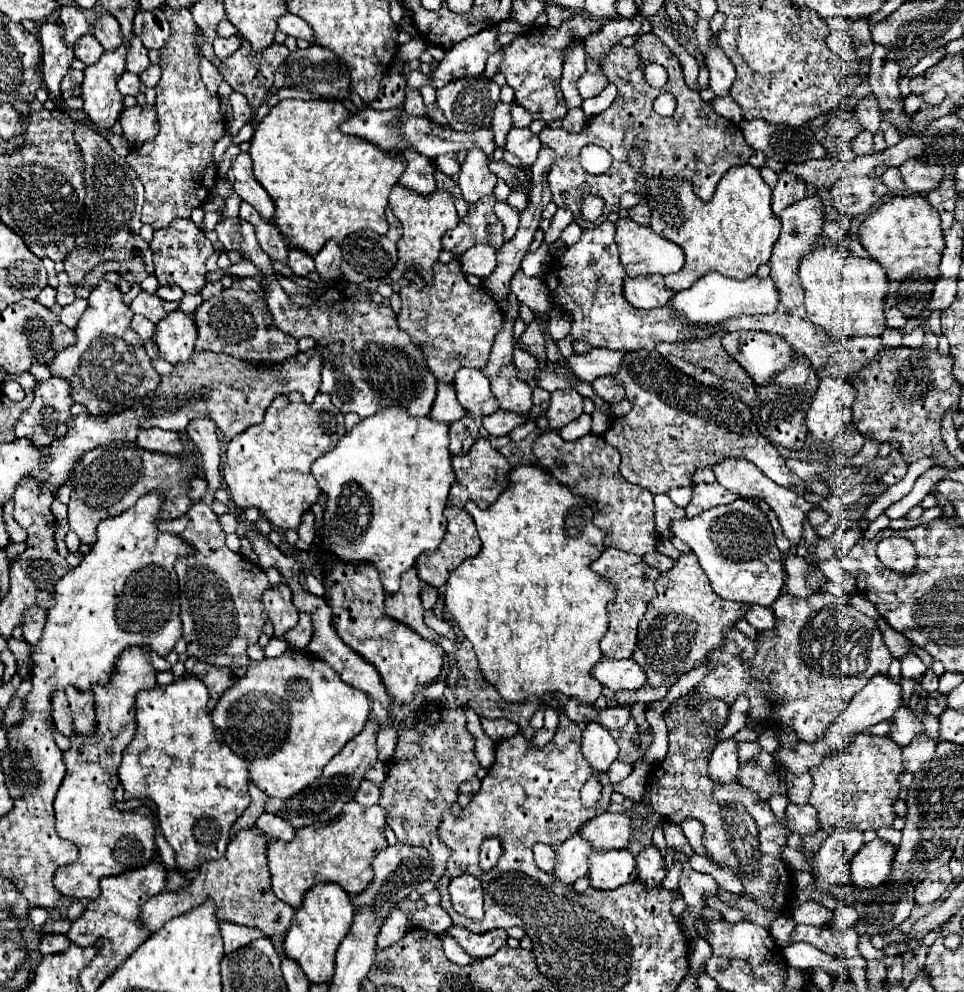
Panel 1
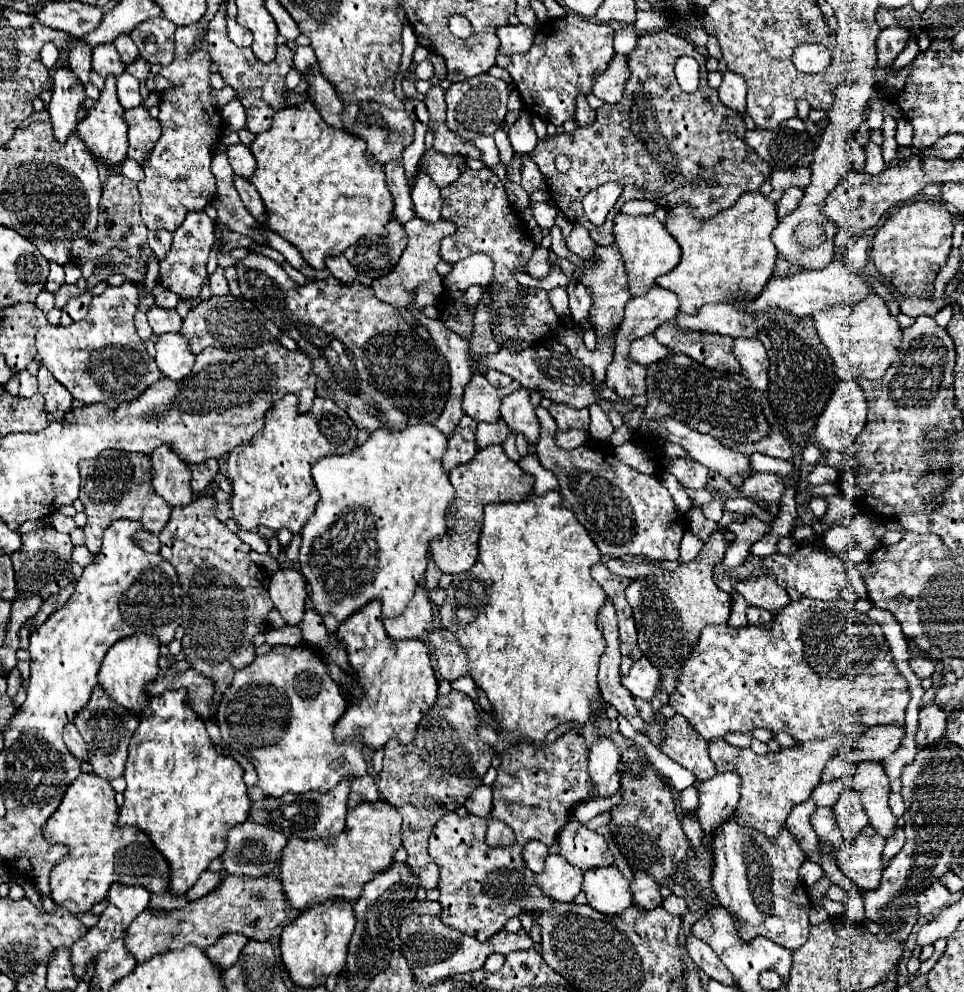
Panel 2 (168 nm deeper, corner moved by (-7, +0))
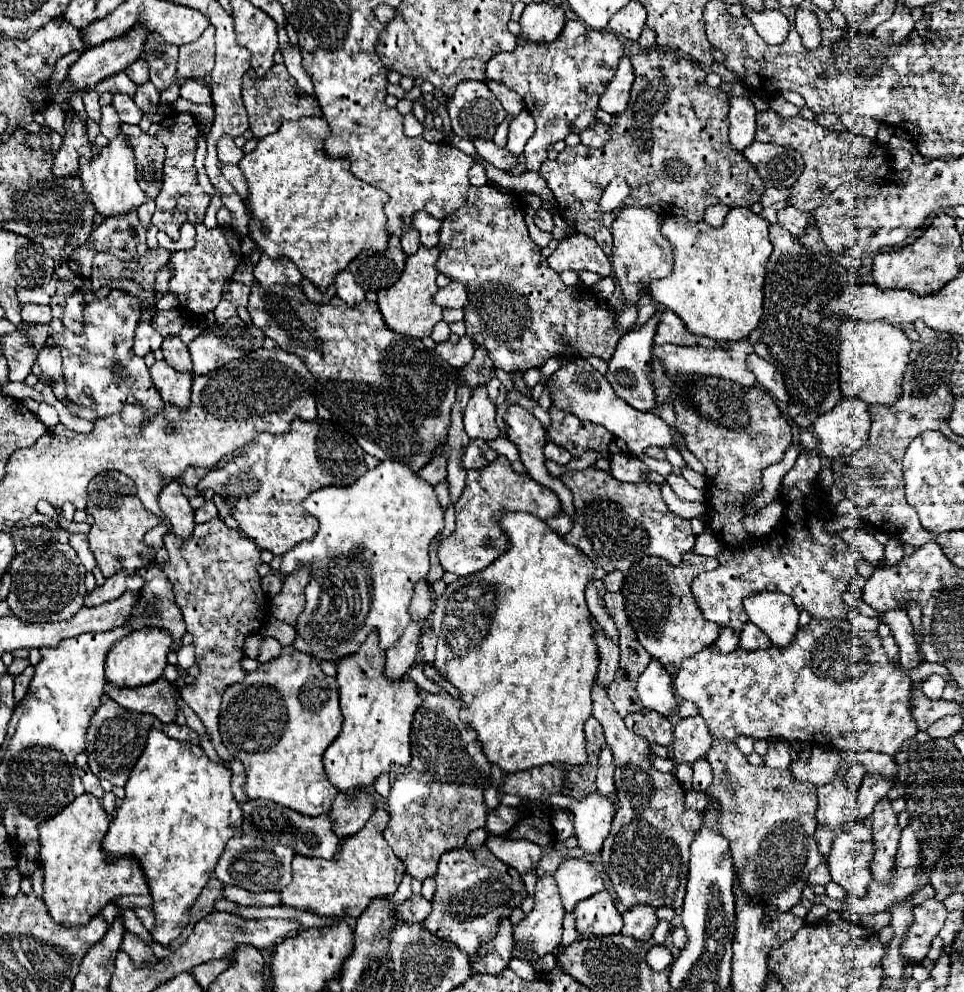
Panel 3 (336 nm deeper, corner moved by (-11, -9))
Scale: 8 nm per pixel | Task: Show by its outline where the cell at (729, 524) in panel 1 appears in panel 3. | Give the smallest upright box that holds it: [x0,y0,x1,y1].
[744,593,798,647]

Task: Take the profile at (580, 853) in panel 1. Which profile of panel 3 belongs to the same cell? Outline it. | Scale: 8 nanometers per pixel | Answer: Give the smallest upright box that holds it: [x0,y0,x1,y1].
[514,873,564,955]

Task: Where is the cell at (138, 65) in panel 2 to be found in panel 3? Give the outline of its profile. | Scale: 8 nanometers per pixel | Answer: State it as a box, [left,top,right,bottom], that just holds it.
[134,81,160,123]

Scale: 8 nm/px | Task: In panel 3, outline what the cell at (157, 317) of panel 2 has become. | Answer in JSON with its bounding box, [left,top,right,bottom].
[162,335,192,371]

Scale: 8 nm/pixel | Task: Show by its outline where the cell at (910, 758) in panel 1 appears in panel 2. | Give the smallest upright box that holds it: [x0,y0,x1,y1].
[918,706,946,748]

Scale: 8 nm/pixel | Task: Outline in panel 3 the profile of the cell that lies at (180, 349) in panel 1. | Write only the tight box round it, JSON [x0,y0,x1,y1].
[150,359,192,409]

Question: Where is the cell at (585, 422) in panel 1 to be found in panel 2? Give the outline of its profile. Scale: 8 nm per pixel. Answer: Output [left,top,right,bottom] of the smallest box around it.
[556,430,586,450]

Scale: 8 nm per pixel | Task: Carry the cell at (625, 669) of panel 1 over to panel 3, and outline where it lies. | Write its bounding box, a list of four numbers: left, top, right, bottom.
[638,661,676,715]

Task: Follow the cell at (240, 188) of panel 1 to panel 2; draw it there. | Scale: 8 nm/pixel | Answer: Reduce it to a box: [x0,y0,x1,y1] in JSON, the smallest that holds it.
[226,144,256,180]

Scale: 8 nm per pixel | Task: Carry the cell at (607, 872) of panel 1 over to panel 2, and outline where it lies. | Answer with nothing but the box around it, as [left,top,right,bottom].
[582,866,632,914]

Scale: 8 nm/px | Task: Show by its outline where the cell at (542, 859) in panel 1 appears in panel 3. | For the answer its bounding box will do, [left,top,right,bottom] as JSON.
[486,837,542,873]

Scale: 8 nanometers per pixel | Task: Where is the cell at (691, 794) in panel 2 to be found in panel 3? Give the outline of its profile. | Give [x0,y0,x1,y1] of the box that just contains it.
[692,759,712,793]

